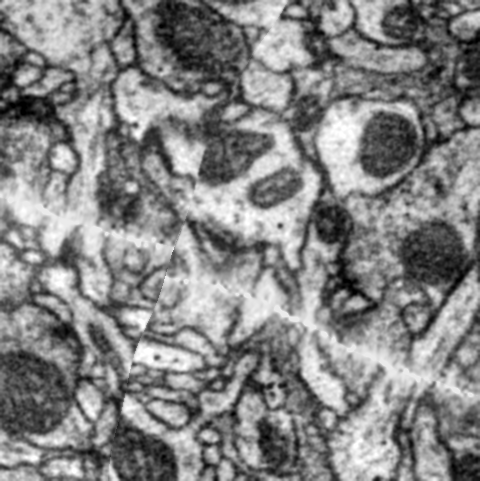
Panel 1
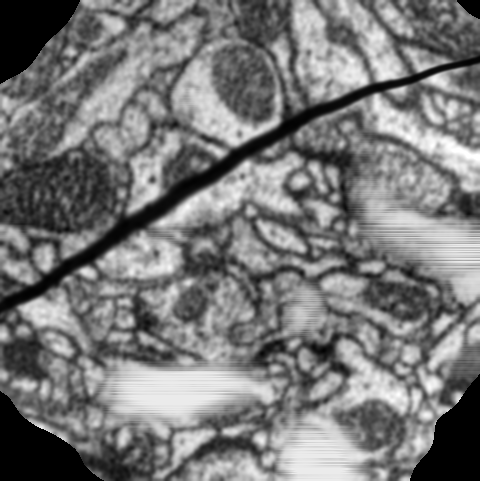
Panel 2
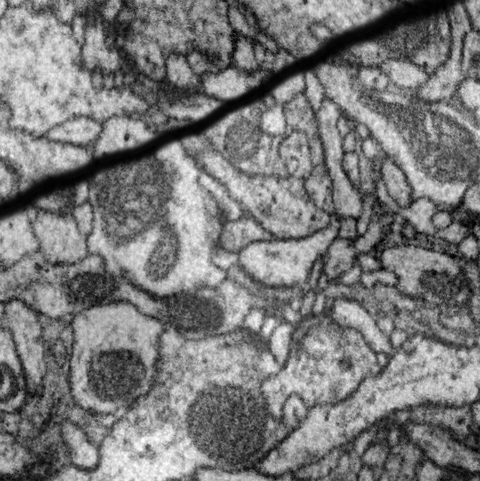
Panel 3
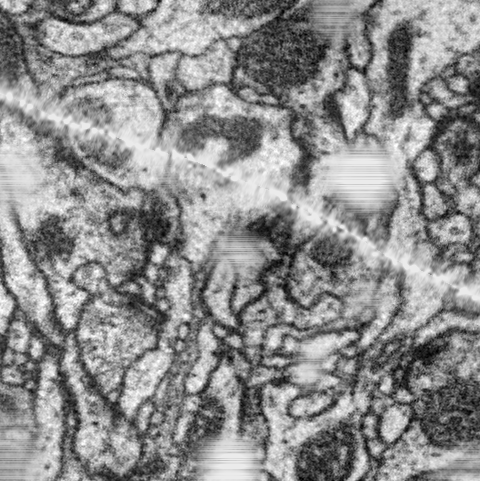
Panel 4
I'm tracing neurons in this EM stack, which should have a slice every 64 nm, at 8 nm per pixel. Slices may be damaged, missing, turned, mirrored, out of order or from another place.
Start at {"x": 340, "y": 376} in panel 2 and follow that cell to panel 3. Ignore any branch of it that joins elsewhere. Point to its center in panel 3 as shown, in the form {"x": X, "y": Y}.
{"x": 398, "y": 187}

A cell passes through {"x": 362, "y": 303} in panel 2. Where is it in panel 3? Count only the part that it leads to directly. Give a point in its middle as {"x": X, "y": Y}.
{"x": 423, "y": 272}

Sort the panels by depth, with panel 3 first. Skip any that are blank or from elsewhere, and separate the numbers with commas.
3, 1, 4, 2

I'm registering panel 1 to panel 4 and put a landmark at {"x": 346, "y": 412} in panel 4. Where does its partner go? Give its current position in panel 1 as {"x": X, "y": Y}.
{"x": 126, "y": 421}

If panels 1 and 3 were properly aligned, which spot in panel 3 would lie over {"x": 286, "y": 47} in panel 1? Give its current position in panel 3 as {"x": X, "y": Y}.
{"x": 19, "y": 263}

